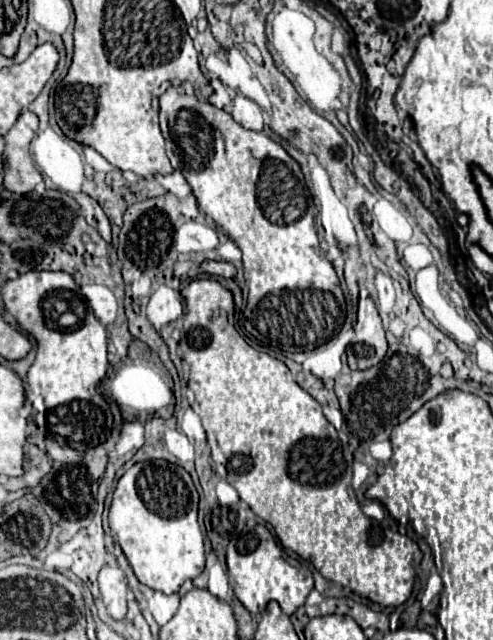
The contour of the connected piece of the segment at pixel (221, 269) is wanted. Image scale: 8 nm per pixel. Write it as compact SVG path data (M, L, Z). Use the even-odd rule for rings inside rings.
M208 259L208 261L202 263L202 269L206 273L210 273L210 275L218 275L218 277L226 277L226 279L236 275L236 267L232 263L228 263L228 261L210 261Z

